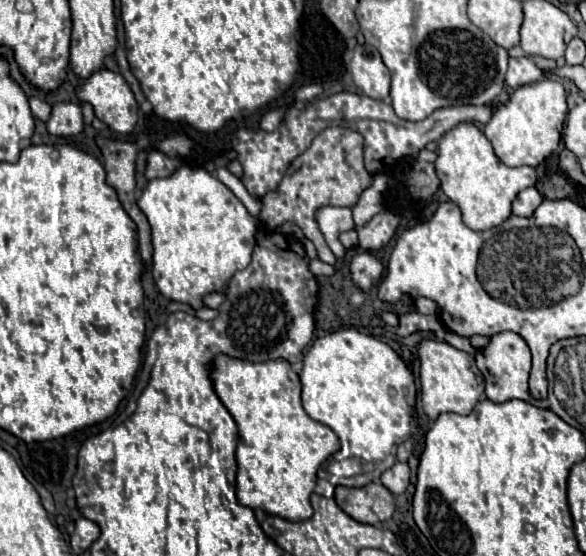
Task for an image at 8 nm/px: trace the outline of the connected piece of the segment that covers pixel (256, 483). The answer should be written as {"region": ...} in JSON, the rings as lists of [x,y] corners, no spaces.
{"region":[[[218,356],[214,360],[212,380],[218,398],[236,420],[240,432],[236,450],[238,502],[290,522],[308,520],[314,514],[310,494],[316,486],[316,472],[340,444],[338,436],[326,424],[312,420],[302,408],[298,374],[286,360],[250,364]]]}

